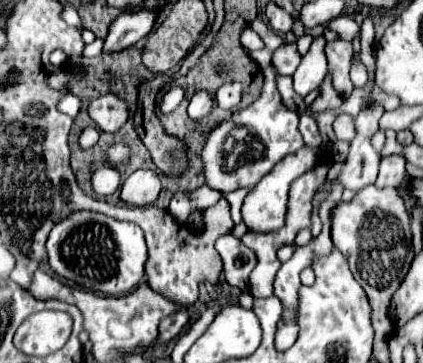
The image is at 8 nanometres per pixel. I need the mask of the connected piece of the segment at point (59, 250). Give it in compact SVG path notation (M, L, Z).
M79 210L55 224L47 240L47 262L55 274L83 288L103 294L127 294L143 280L147 246L143 230L133 222L121 222L99 212Z

